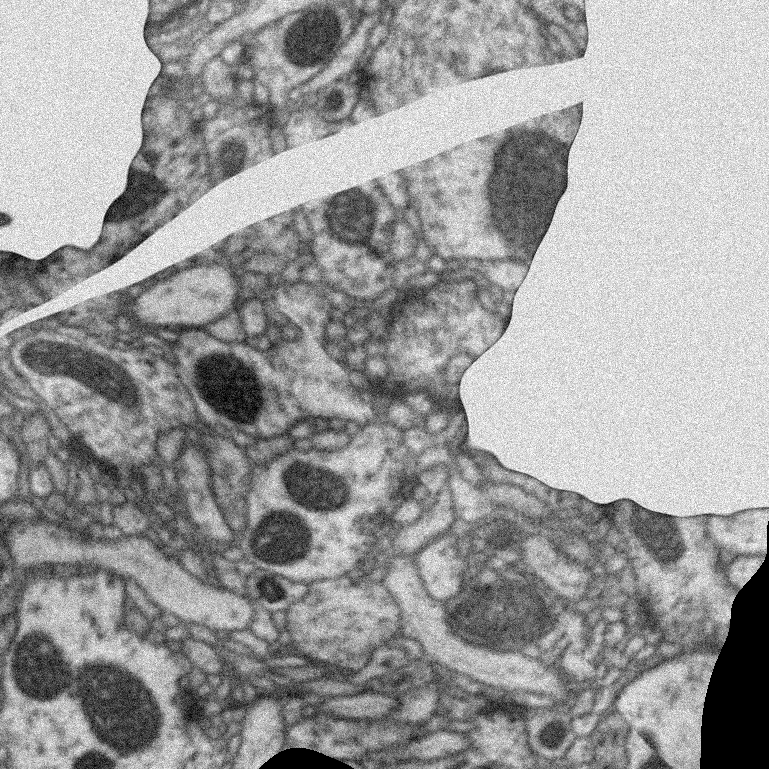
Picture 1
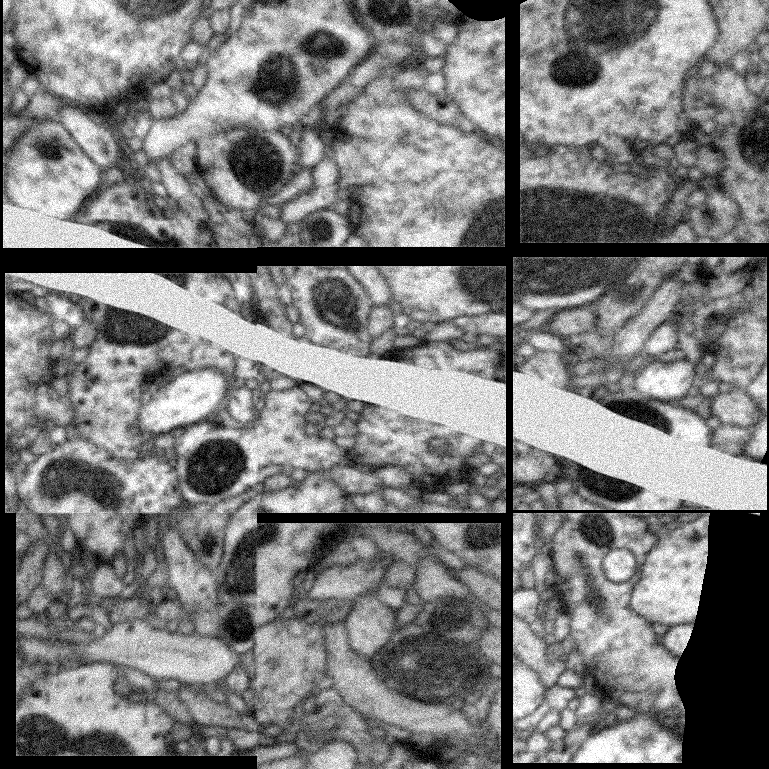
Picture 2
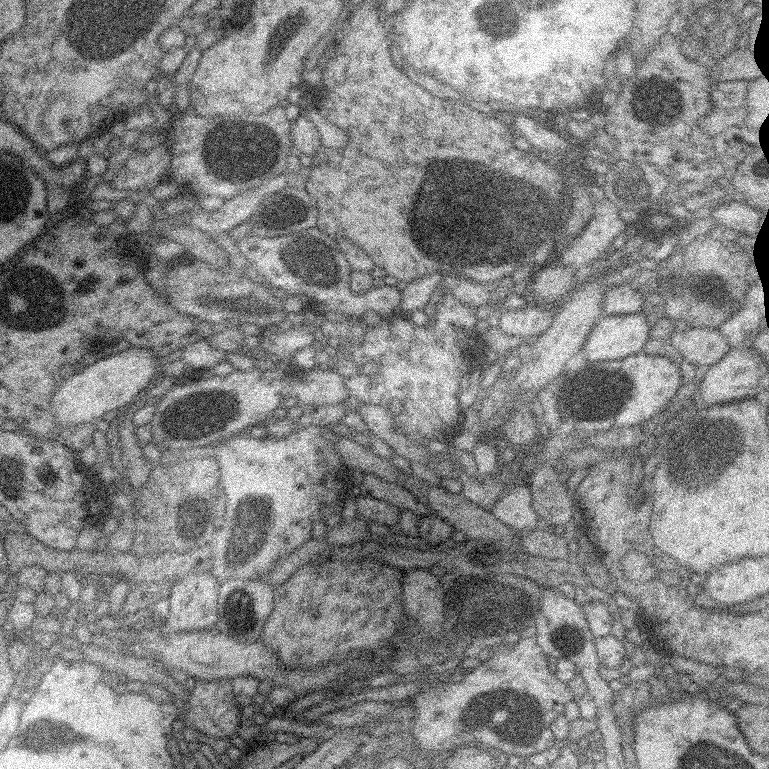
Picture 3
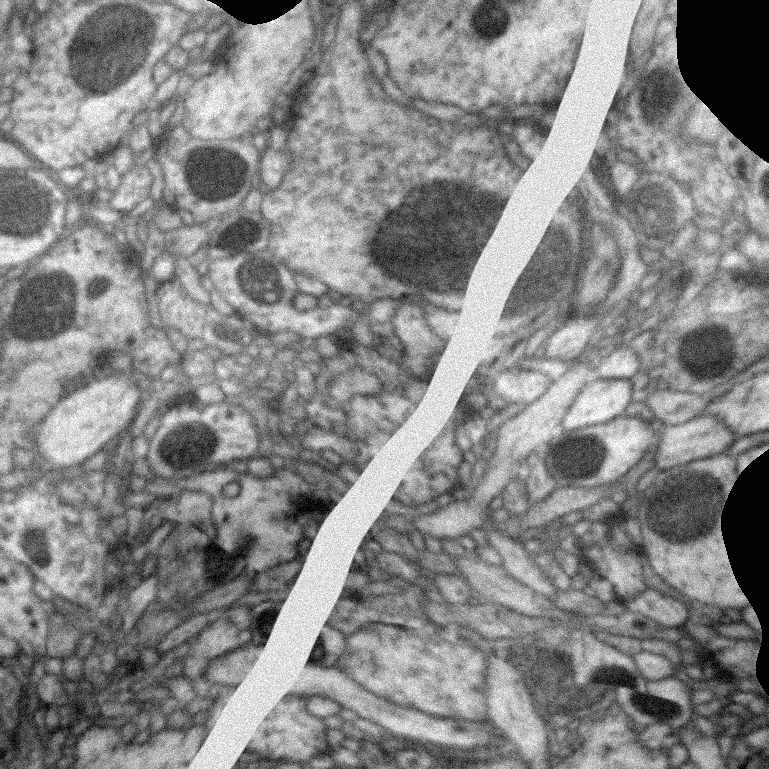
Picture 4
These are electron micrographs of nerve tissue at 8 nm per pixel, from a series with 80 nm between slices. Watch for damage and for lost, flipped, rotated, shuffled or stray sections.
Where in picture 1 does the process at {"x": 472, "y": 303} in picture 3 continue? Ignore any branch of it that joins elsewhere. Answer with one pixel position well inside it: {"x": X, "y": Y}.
{"x": 507, "y": 276}

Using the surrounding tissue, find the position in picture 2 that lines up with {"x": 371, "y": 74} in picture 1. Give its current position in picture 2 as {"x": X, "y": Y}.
{"x": 361, "y": 212}

